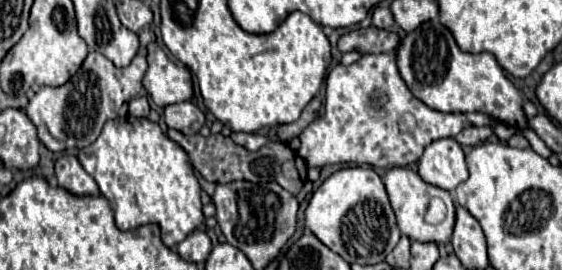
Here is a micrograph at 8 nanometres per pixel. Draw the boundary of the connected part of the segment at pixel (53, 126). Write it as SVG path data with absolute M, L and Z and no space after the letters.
M88 53L82 67L72 75L68 83L62 87L42 87L28 103L26 113L30 121L38 129L40 141L50 151L66 151L72 147L88 147L94 143L104 127L104 123L112 117L118 117L118 109L114 99L120 99L120 93L128 95L130 99L136 97L142 91L142 77L146 73L146 59L142 55L136 55L132 63L124 69L118 69L110 59L106 59L102 53Z

